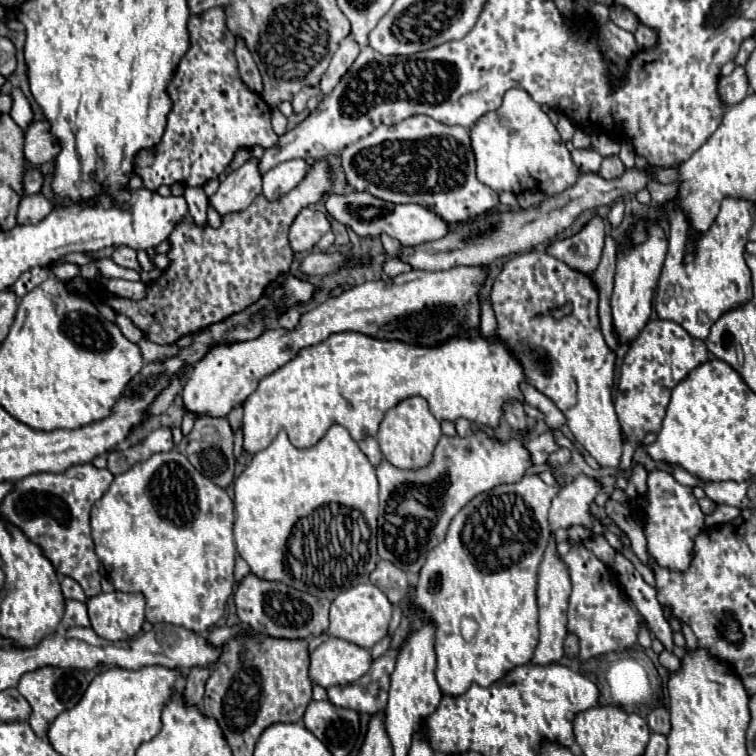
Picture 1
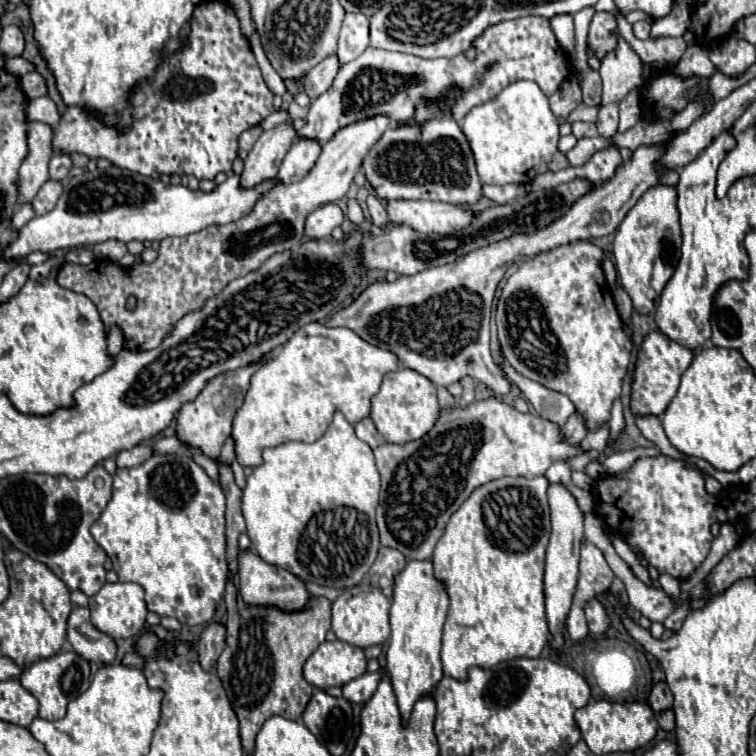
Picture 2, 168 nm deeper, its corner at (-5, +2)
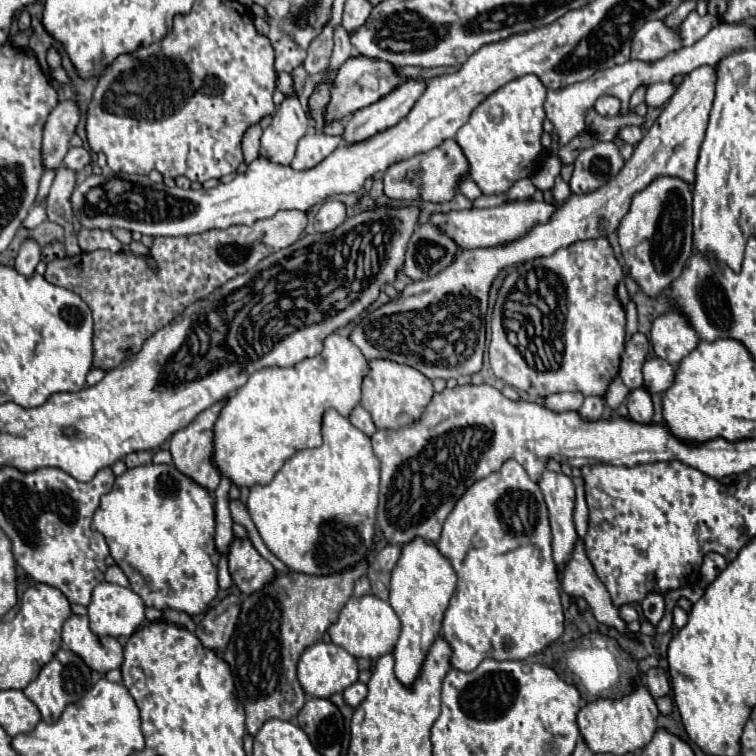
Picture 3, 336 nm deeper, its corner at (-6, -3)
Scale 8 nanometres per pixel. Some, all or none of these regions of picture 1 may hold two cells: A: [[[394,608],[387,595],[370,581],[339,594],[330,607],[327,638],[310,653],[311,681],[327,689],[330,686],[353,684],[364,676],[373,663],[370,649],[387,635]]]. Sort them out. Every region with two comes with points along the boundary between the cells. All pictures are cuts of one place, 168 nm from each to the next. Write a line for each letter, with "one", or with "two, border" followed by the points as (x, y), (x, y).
A: two, border (327, 636), (340, 637), (366, 647), (369, 650)

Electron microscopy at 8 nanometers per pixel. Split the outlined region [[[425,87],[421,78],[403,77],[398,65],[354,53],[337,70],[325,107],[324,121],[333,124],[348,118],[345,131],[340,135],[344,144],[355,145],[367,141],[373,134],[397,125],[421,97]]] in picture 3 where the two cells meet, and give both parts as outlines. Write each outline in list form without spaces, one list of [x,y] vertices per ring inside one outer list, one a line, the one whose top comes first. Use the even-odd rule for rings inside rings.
[[[358,53],[352,54],[337,70],[335,80],[332,82],[332,89],[330,91],[330,99],[325,107],[324,121],[328,124],[333,124],[336,121],[343,121],[346,118],[351,118],[353,113],[364,109],[377,103],[383,97],[386,97],[397,89],[407,77],[403,77],[399,73],[399,66],[389,63],[389,61],[382,61],[372,57],[366,57]]]
[[[407,78],[407,81],[377,103],[353,113],[340,135],[344,144],[355,145],[367,141],[373,134],[397,125],[421,97],[425,87],[421,78]]]

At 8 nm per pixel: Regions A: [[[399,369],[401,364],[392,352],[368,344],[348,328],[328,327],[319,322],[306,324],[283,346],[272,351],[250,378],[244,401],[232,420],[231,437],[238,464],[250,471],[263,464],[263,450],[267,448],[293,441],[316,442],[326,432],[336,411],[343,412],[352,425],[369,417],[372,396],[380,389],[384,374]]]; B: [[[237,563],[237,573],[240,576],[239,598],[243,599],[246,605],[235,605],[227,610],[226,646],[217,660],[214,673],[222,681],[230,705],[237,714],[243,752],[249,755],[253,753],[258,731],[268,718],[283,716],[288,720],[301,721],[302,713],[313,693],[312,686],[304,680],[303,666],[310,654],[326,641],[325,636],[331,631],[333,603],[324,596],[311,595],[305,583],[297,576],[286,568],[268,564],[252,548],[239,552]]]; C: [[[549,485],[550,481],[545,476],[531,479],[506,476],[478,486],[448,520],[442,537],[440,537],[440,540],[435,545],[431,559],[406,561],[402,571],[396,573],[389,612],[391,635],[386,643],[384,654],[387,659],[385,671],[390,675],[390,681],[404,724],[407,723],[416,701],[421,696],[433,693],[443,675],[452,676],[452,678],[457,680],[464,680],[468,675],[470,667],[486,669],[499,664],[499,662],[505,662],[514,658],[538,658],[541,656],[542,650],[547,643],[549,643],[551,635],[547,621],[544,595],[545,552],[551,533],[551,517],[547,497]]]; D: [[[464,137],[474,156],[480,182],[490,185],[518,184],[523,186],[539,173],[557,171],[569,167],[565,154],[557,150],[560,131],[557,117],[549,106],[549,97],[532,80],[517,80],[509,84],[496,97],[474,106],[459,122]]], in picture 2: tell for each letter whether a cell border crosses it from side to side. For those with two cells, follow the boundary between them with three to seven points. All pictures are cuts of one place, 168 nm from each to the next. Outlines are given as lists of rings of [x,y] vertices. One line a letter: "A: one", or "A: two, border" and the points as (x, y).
A: one
B: two, border (310, 594), (307, 604), (297, 610), (284, 611), (275, 605), (246, 605)
C: two, border (431, 559), (434, 574), (444, 583), (448, 596), (440, 641), (443, 674)
D: one

